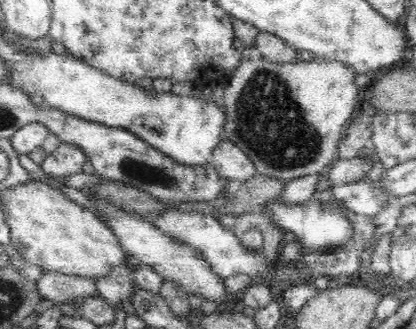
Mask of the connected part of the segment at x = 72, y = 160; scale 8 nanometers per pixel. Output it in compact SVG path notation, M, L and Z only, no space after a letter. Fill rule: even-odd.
M61 144L55 152L42 162L42 169L49 176L62 180L81 171L88 157L75 146Z

